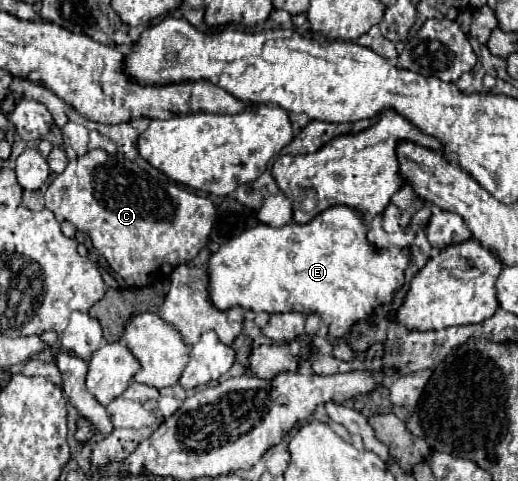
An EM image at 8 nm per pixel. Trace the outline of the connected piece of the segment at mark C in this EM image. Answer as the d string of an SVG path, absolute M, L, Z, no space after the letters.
M90 150L84 156L70 160L66 170L50 182L48 190L44 192L44 198L46 208L54 212L58 222L68 220L76 230L86 232L90 236L98 254L108 260L110 268L130 288L142 288L162 282L172 274L176 266L196 258L196 254L206 248L216 218L216 206L208 196L198 196L180 188L174 182L152 178L134 162L116 158L104 150Z

